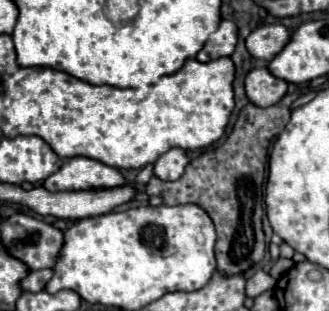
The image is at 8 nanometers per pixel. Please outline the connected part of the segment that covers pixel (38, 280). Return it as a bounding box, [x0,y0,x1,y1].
[20,268,52,292]

